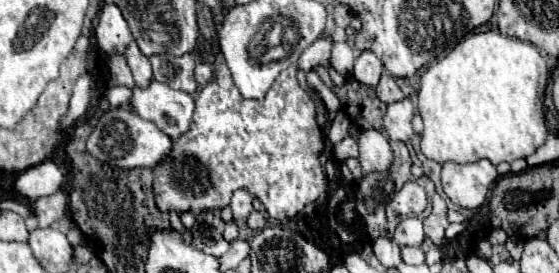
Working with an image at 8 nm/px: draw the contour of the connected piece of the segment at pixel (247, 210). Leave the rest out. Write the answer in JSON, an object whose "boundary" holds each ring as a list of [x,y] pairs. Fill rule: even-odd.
{"boundary":[[[237,190],[233,192],[233,198],[231,198],[231,210],[233,210],[233,220],[235,222],[245,222],[247,216],[251,214],[253,210],[253,204],[251,204],[253,196],[247,192],[247,190]]]}

